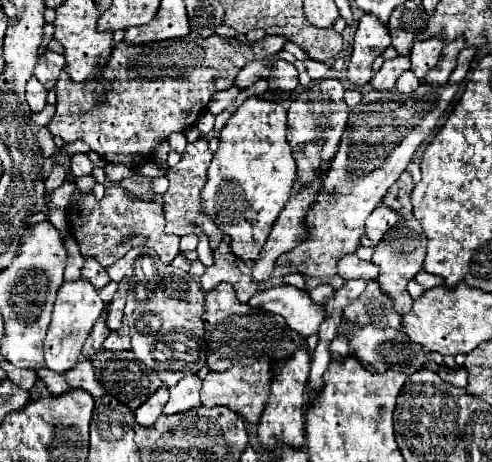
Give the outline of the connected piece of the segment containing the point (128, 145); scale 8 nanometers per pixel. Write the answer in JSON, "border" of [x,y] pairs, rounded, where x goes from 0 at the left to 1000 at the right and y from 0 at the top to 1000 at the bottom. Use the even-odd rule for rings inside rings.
{"border":[[[386,69],[382,78],[366,87],[329,87],[317,95],[260,95],[256,87],[248,87],[236,95],[224,121],[228,169],[195,165],[187,173],[187,177],[203,177],[203,186],[187,177],[150,177],[142,173],[134,152],[122,156],[122,169],[110,186],[114,208],[118,208],[114,251],[98,268],[98,281],[110,294],[122,294],[130,307],[150,307],[150,303],[175,307],[215,351],[252,355],[260,364],[280,364],[289,351],[309,342],[313,325],[325,312],[333,312],[350,286],[374,286],[390,268],[398,268],[398,260],[423,234],[439,199],[463,195],[476,186],[476,169],[480,169],[480,156],[488,152],[488,139],[500,143],[512,130],[528,130],[528,126],[561,117],[573,108],[577,91],[585,87],[573,78],[541,78],[533,87],[508,91],[496,82],[488,87],[480,78],[451,82],[443,74],[415,82],[415,78],[402,78],[398,69]],[[199,216],[203,216],[203,234],[187,234],[187,225]]]}

